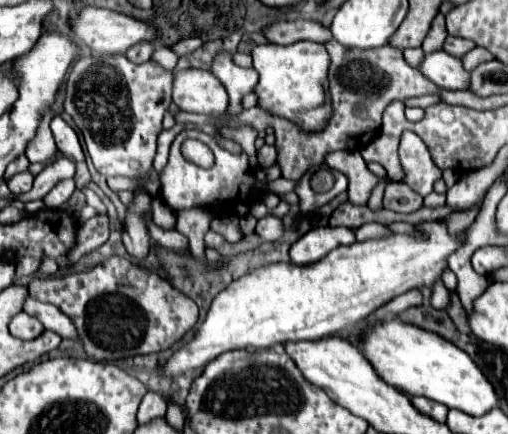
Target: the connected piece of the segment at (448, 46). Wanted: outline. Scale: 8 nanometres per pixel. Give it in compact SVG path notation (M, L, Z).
M447 36L445 44L443 44L443 50L449 52L451 56L457 56L457 58L461 58L471 48L475 48L475 42L465 40L465 38L455 38L455 36Z

